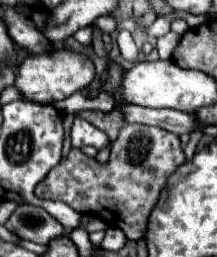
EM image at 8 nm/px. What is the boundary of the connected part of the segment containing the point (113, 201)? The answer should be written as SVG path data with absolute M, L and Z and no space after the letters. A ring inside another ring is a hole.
M123 125L107 163L97 163L81 149L71 149L35 187L35 195L39 199L59 199L83 215L93 215L109 227L119 227L129 241L139 241L145 235L149 211L155 207L167 177L181 163L185 163L185 155L177 135L161 127Z

